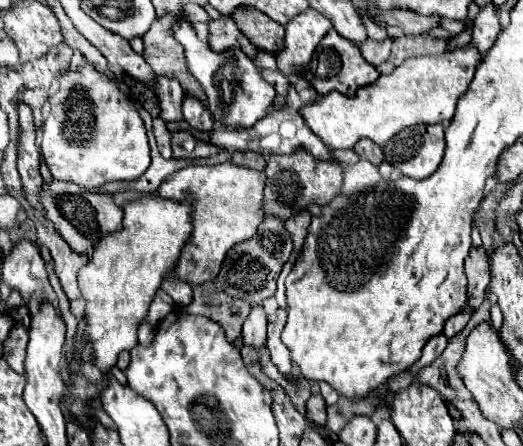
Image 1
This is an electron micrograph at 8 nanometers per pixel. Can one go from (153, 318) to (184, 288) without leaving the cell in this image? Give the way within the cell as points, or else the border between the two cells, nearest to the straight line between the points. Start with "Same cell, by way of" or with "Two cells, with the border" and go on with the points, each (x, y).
Two cells, with the border (161, 288), (163, 289), (163, 291), (165, 291), (165, 293), (167, 293), (167, 295), (171, 296), (171, 299), (173, 299), (177, 307)

